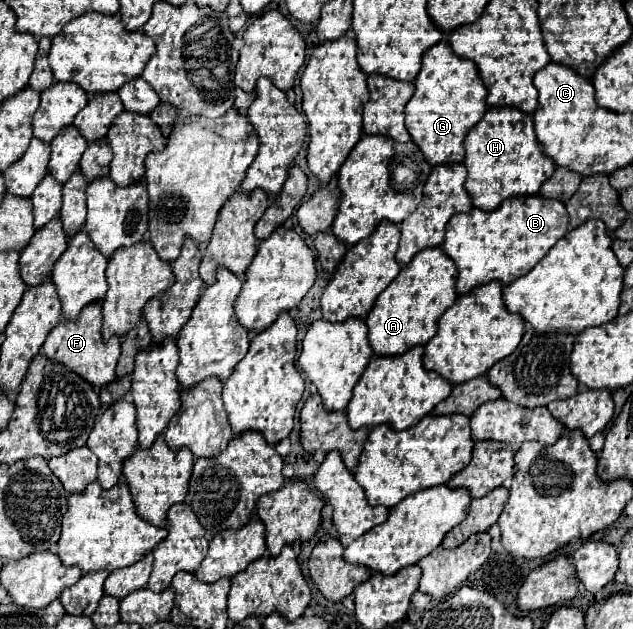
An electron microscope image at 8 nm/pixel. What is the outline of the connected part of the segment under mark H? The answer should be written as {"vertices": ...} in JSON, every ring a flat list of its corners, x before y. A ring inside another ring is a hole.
{"vertices":[[489,109,485,117,465,137,467,181,465,191,473,207,483,211,497,209,509,197,537,195,539,187,553,175,555,165,539,149,533,117,517,109]]}

